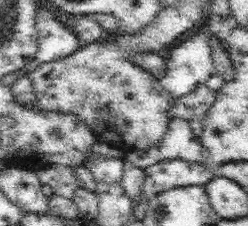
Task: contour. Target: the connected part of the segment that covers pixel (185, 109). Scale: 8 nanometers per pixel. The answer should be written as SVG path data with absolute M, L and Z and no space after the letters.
M205 83L197 85L192 93L186 93L170 103L167 116L170 120L174 117L184 120L203 118L214 105L216 93L217 91L210 89Z

